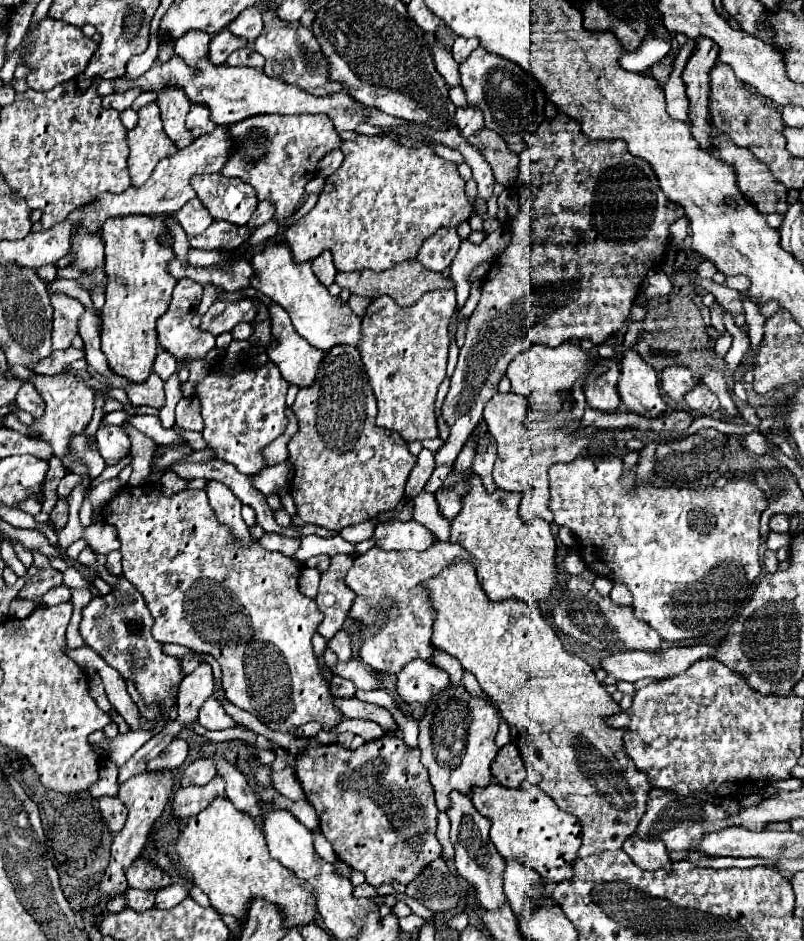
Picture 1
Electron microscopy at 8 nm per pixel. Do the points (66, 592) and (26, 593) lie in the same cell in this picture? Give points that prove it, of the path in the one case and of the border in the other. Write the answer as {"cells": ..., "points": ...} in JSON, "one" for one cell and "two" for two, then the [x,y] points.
{"cells":"two","points":[[35,602],[37,602],[37,600],[42,599],[42,597],[45,597],[46,593],[50,592],[50,589],[63,585]]}

